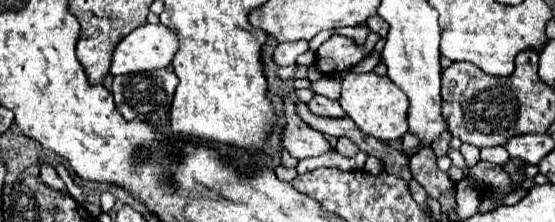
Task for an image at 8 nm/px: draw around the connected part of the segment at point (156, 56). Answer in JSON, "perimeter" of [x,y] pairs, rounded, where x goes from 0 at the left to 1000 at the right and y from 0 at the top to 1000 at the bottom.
{"perimeter":[[[254,113],[222,167],[204,239],[200,338],[283,320],[308,284],[319,167],[297,113]]]}

